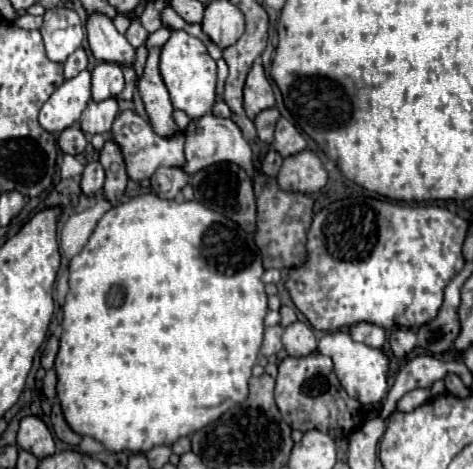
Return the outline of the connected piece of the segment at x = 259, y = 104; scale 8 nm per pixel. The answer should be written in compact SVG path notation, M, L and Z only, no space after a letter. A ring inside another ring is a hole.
M255 61L249 75L247 75L247 81L245 81L245 113L249 119L253 119L259 111L263 109L269 109L269 107L275 107L275 97L273 97L273 89L271 89L271 83L269 79L265 77L265 71L263 71L263 65L261 61Z

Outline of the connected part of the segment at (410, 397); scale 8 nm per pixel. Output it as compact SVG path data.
M418 388L401 398L401 403L399 403L399 409L401 411L413 411L417 407L424 404L431 398L429 389Z

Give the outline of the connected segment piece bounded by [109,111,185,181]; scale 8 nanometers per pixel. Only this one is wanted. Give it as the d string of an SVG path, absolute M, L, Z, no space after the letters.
M121 111L119 117L113 121L113 127L109 131L111 139L119 143L125 163L127 163L127 175L133 181L141 181L145 177L151 177L157 167L183 167L185 165L185 133L175 133L171 137L159 137L151 123L143 117L139 117L135 111Z

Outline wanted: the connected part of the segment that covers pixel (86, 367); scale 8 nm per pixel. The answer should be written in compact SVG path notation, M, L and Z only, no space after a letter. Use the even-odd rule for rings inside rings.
M149 193L133 197L127 203L119 203L111 211L107 211L97 223L83 251L75 255L69 265L69 293L65 297L63 323L61 323L63 335L54 364L57 374L57 397L61 401L61 409L69 427L79 435L95 437L109 451L129 449L137 453L141 451L147 453L155 445L171 445L177 439L203 429L211 421L219 419L233 405L243 403L249 395L247 383L251 379L251 369L257 363L257 355L263 341L263 319L267 315L267 295L263 281L259 287L261 275L263 275L261 257L257 253L255 263L255 255L249 249L245 233L241 239L239 225L235 225L235 221L231 221L229 217L223 217L221 213L215 213L205 205L199 205L199 201L177 203ZM209 225L211 225L211 257L205 257L201 253L201 245Z

